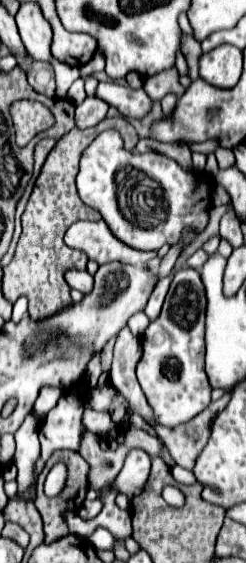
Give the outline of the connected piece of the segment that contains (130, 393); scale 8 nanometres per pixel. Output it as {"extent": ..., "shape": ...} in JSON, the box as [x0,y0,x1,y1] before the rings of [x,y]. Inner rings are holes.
{"extent":[110,327,152,419],"shape":[[[124,327],[116,339],[114,361],[112,361],[112,369],[110,369],[110,381],[122,393],[122,397],[128,401],[132,413],[136,413],[144,419],[150,419],[152,409],[146,403],[146,397],[144,397],[144,393],[136,381],[136,373],[134,373],[136,363],[140,361],[140,351],[142,351],[140,339],[132,337],[128,327]]]}

